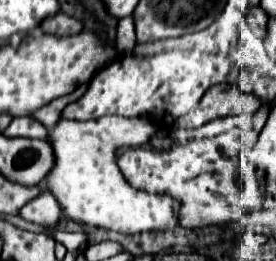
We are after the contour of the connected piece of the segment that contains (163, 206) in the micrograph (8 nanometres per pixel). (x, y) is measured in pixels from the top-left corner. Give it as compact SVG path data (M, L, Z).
M103 116L98 121L59 120L49 134L55 164L45 178L45 186L59 202L63 218L121 234L173 230L179 224L179 202L169 194L153 194L133 188L115 164L115 150L119 146L145 144L155 132L157 126L147 118Z

